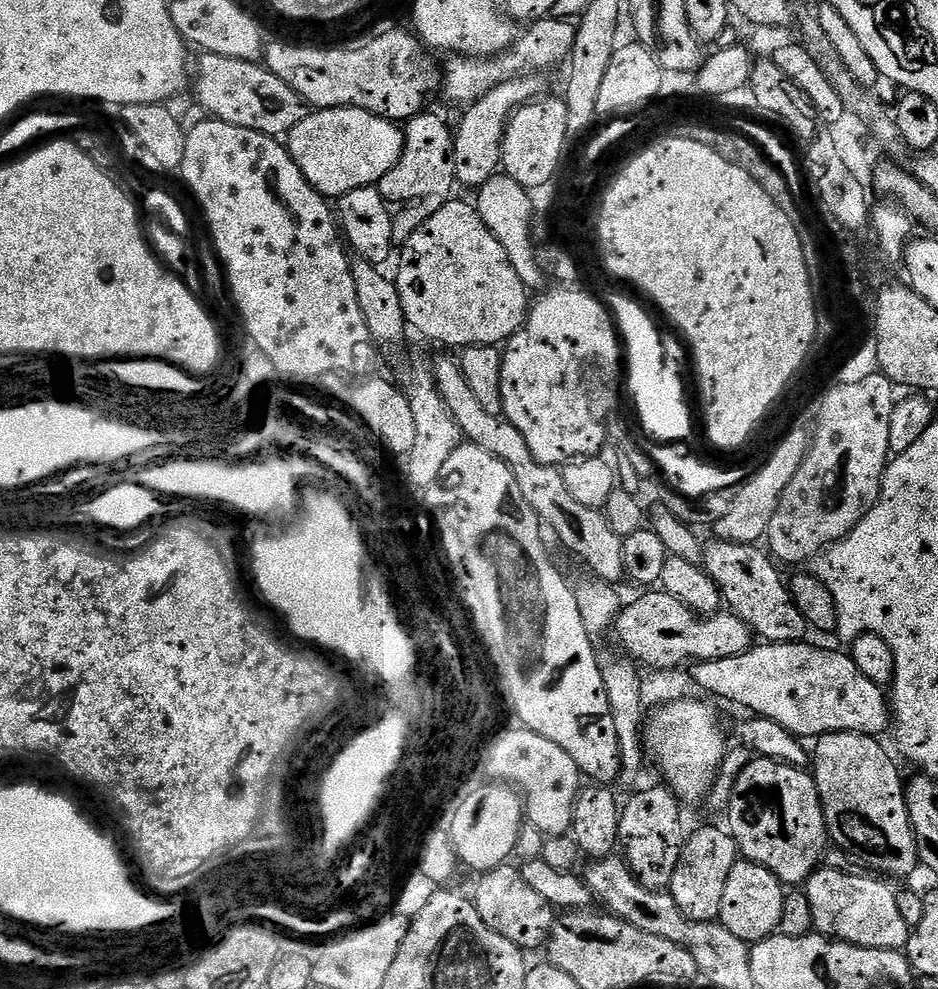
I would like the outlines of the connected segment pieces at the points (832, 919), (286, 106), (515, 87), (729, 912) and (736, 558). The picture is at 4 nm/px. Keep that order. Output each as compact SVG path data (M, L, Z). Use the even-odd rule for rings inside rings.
M817 867L806 881L817 933L860 948L885 948L891 952L907 949L910 929L898 910L894 888L883 884L888 882L871 875L851 876L848 872L824 867Z
M225 56L208 58L205 61L200 68L200 77L197 80L195 77L194 80L195 99L215 119L277 138L287 137L288 131L302 122L306 114L304 99L263 63Z
M529 74L519 76L517 80L507 80L490 94L486 94L474 104L469 104L463 109L464 117L460 125L455 125L454 135L454 170L456 171L457 185L479 189L492 176L501 171L502 161L500 159L500 144L504 141L504 131L508 125L508 119L512 117L516 109L523 104L531 104L533 100L541 95L542 89L535 75Z
M743 858L737 859L730 870L726 891L722 893L719 924L726 926L730 934L742 938L749 946L765 940L779 929L782 922L782 906L786 895L785 885L766 866Z
M721 539L713 541L704 547L702 566L719 586L727 609L742 618L765 643L799 643L807 634L808 627L791 600L791 593L785 581L783 584L776 570L777 565L769 553L756 544L734 544Z

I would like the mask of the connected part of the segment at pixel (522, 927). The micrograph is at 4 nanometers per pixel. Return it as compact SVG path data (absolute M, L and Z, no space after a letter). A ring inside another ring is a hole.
M511 863L502 864L499 868L483 873L477 880L480 881L476 884L474 903L482 922L486 922L490 930L502 934L502 938L514 942L522 950L543 949L547 945L554 925L554 909L546 902L546 898L542 898L542 894L536 893L526 883L519 867Z

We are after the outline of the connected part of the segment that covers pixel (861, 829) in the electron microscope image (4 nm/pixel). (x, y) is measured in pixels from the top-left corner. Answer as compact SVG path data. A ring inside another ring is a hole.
M828 732L815 741L816 752L814 748L810 768L822 802L829 841L833 845L837 844L842 851L857 856L862 863L869 864L873 873L883 874L885 877L908 876L918 868L920 855L916 852L916 835L908 813L906 780L905 777L900 777L895 762L888 757L887 750L880 743L875 736L857 732Z

